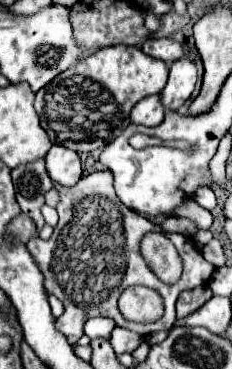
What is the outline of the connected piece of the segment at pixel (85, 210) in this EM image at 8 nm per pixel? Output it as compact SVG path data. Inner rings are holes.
M96 171L96 173L84 175L74 187L62 187L56 183L54 189L58 189L58 195L60 195L60 203L56 205L56 211L60 215L60 221L48 241L30 239L26 243L28 251L32 253L40 271L44 273L46 291L50 295L56 295L64 303L64 313L56 319L56 327L68 337L72 345L76 345L76 341L84 335L84 329L82 329L84 321L96 315L112 317L118 327L128 327L130 331L136 331L140 335L172 329L176 321L174 303L180 291L204 285L216 269L194 249L194 243L190 243L186 235L168 233L170 241L178 249L178 255L182 257L184 269L182 269L180 281L172 285L162 283L140 255L142 237L148 231L160 231L160 227L150 219L138 215L136 211L128 209L124 203L120 203L112 183L114 183L114 175L110 175L110 171ZM130 285L150 287L162 297L164 315L158 321L132 323L132 321L126 321L120 315L120 311L116 311L118 295Z

